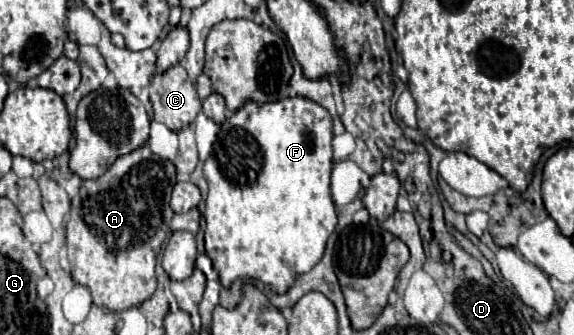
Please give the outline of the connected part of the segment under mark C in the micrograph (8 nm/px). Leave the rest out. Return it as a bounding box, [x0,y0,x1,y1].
[150,64,202,130]

